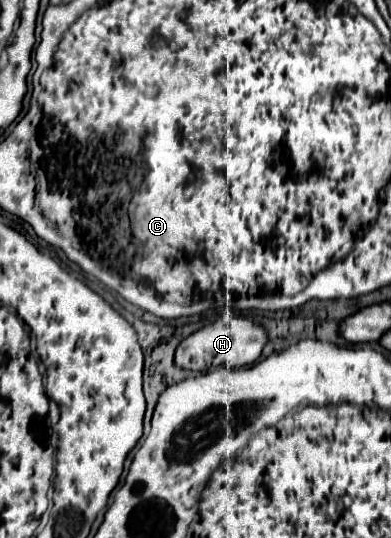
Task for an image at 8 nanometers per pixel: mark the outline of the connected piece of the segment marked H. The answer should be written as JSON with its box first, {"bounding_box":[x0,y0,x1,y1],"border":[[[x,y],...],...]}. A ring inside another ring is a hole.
{"bounding_box":[175,315,267,371],"border":[[[223,315],[215,323],[195,331],[193,335],[181,341],[175,353],[175,365],[191,371],[207,371],[219,365],[237,369],[255,363],[261,357],[265,345],[267,345],[267,331],[259,323],[241,315]]]}

